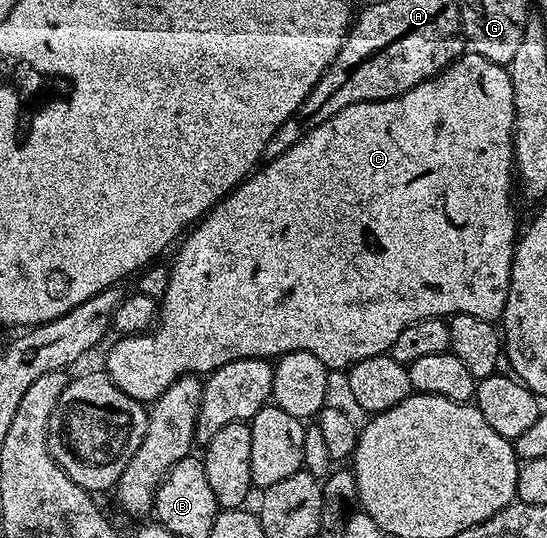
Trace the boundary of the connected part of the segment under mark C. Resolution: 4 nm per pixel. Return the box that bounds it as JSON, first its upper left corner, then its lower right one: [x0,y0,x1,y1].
[104,50,519,402]

